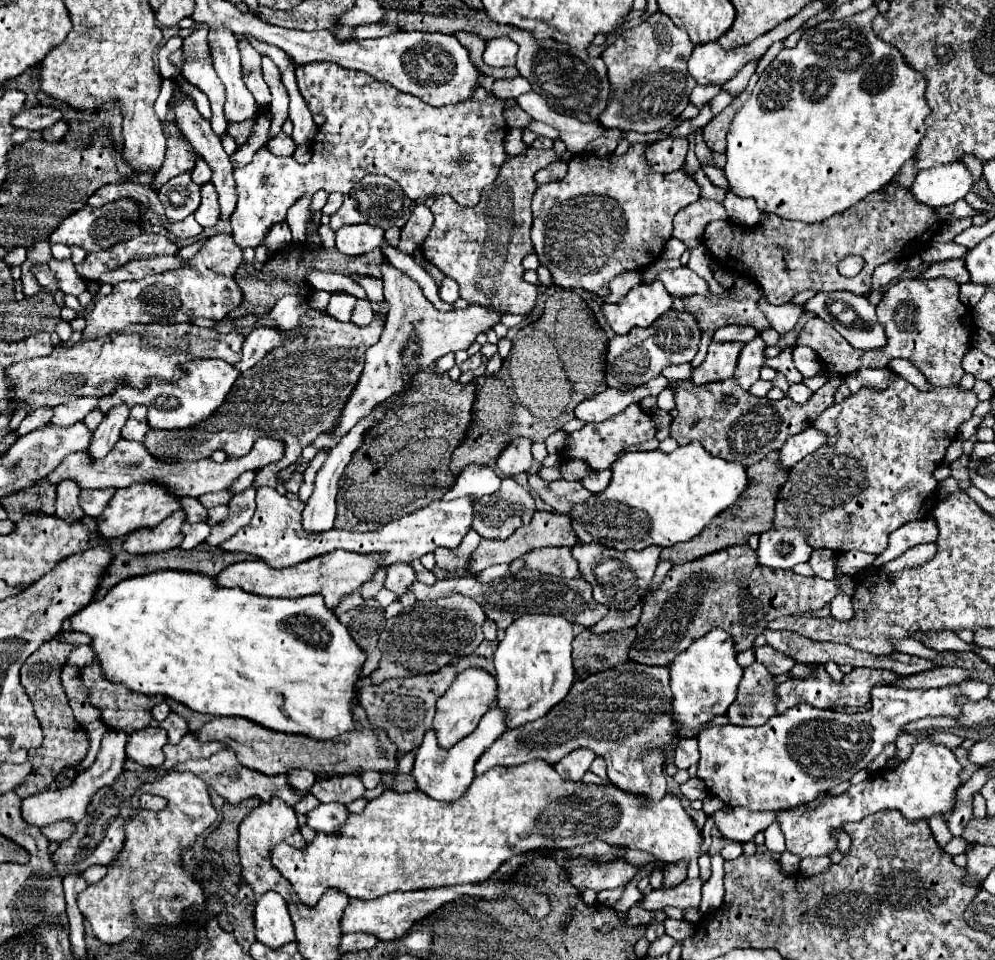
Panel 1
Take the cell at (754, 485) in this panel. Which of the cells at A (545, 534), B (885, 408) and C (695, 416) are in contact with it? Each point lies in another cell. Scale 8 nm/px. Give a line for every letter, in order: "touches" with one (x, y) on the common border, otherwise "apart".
A: apart
B: touches (777, 497)
C: touches (763, 458)

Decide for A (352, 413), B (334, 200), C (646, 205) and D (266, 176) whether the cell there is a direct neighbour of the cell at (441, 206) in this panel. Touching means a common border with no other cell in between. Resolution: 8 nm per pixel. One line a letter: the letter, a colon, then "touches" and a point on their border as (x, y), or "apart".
A: touches (486, 307)
B: apart
C: touches (532, 219)
D: touches (480, 195)

